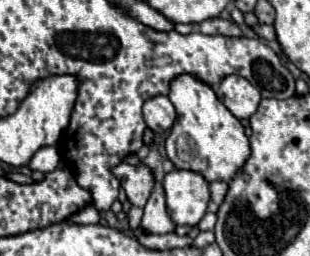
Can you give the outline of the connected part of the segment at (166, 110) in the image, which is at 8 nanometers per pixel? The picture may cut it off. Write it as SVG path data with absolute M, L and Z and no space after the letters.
M155 95L145 101L143 117L149 129L155 133L165 133L175 123L175 107L171 105L167 95Z

